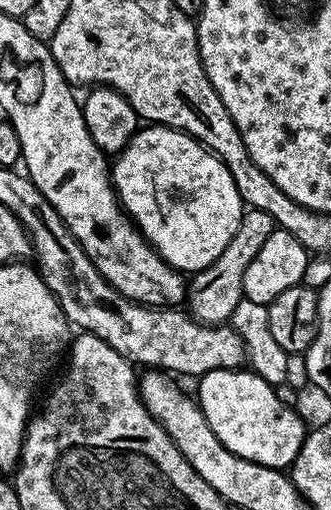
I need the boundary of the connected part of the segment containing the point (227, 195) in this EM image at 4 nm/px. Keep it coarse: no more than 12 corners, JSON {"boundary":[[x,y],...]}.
{"boundary":[[177,128],[113,161],[118,202],[183,274],[220,258],[244,205]]}

